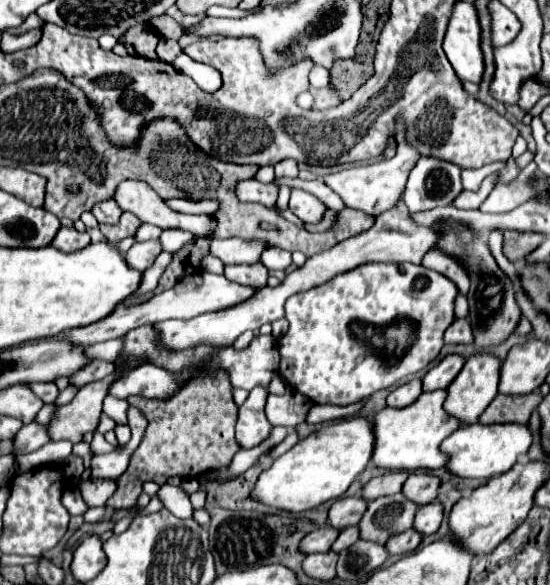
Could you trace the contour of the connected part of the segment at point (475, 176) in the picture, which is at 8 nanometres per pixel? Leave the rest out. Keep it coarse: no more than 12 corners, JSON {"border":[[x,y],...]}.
{"border":[[490,165],[464,169],[462,187],[478,191],[482,179],[494,173]]}

